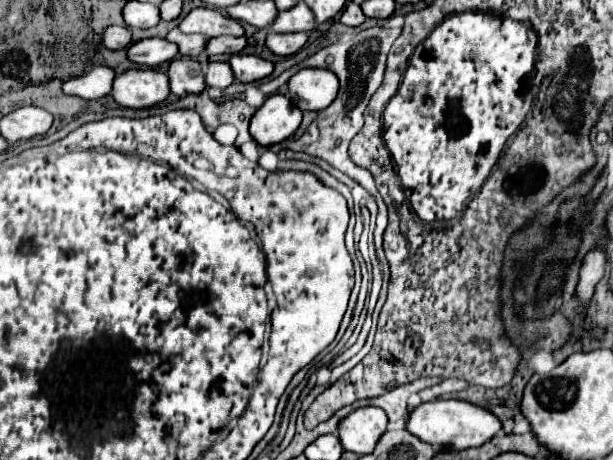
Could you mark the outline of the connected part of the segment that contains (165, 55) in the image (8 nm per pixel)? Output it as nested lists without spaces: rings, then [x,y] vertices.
[[[143,39],[129,47],[129,59],[139,65],[157,67],[177,57],[179,47],[167,39]]]

